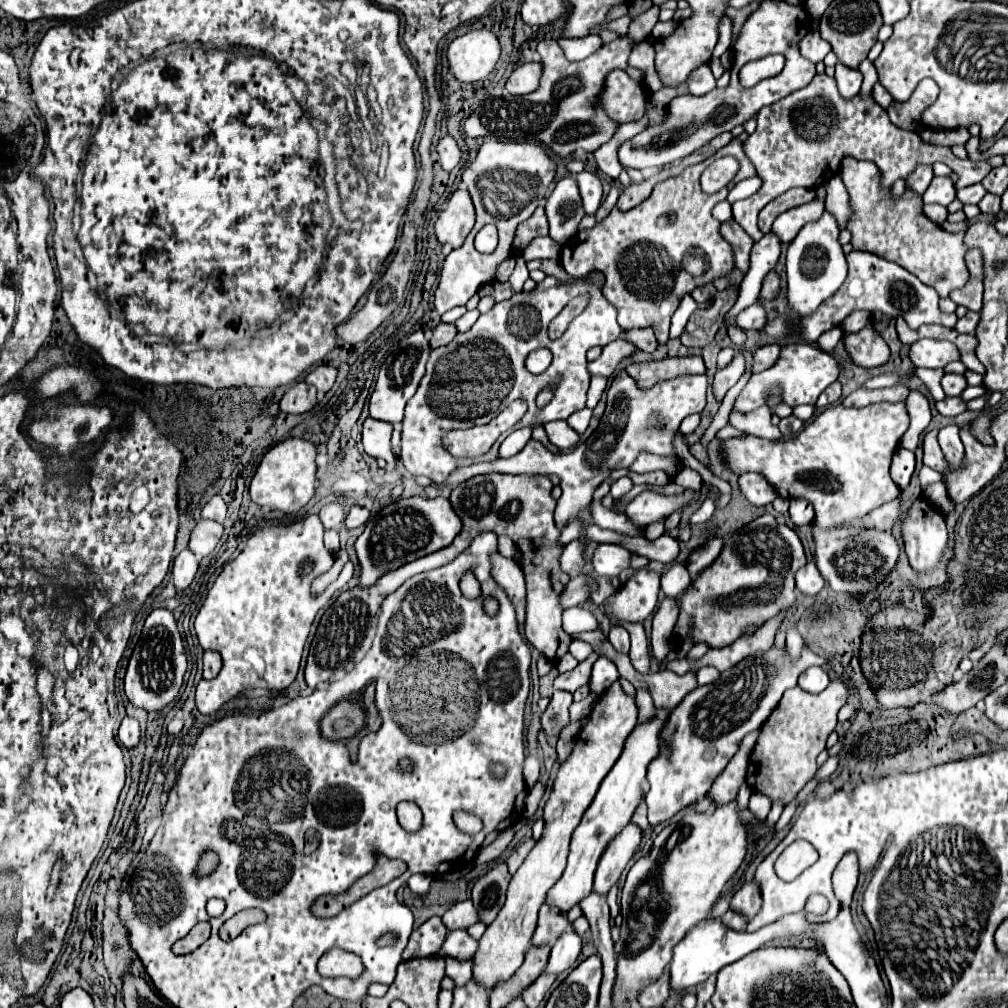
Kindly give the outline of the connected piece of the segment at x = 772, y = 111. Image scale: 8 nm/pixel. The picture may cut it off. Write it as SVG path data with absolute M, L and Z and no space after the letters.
M826 73L816 75L810 85L804 89L790 93L788 97L776 101L758 111L756 115L758 127L756 131L744 141L744 153L752 161L756 175L762 179L762 187L756 195L736 201L734 221L754 239L758 241L764 233L758 229L758 213L760 209L782 195L792 187L806 187L816 189L826 185L830 177L838 175L840 163L844 157L864 159L878 165L884 187L892 187L894 181L906 179L912 169L920 163L946 163L956 175L956 189L980 183L988 173L990 165L986 161L970 161L970 159L956 159L950 147L932 147L922 143L922 139L914 131L904 131L894 127L888 119L888 113L874 101L874 99L852 99L844 101L838 93L838 85L834 77Z

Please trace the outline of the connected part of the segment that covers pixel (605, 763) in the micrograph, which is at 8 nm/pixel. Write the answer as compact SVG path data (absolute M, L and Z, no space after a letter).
M614 683L600 699L596 701L588 723L582 727L570 757L560 765L550 797L544 805L544 833L536 847L530 851L522 867L510 881L506 903L500 909L498 917L488 925L486 933L478 941L478 951L474 955L474 977L486 987L494 987L498 981L510 979L512 973L522 965L524 953L530 947L532 933L536 929L538 909L546 899L550 887L560 879L566 867L566 855L570 845L570 835L580 823L584 811L590 807L602 779L608 775L612 765L618 761L626 735L638 723L638 705L632 695L628 695L620 683Z

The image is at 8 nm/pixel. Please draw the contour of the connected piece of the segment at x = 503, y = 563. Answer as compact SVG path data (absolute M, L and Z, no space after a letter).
M496 553L496 555L492 555L492 575L508 591L508 597L512 599L512 603L516 607L516 617L520 623L524 623L526 587L524 587L522 569L512 559L504 559L502 555Z

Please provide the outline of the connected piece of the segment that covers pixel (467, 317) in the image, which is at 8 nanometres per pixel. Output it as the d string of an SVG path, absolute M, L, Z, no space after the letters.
M474 309L474 311L466 311L454 325L456 325L456 329L458 329L458 333L464 333L464 331L468 331L474 323L476 323L476 319L480 317L480 313L478 313L478 309Z

